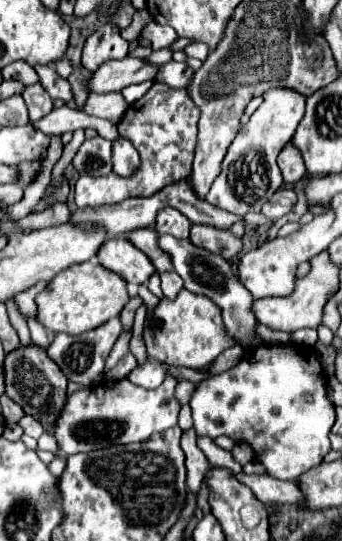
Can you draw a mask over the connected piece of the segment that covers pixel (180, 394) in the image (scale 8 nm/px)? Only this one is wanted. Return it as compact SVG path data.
M182 380L182 382L176 386L176 398L178 398L178 402L180 402L182 406L186 406L186 404L190 402L192 394L194 394L194 384L192 384L190 380Z

